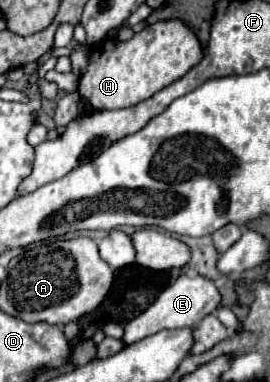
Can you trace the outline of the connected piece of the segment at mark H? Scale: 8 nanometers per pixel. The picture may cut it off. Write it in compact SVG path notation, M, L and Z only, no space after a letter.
M172 18L146 26L126 42L106 38L100 44L92 46L88 56L90 64L86 74L80 78L78 92L96 110L114 110L148 100L164 86L180 80L202 60L204 50L192 28L186 22Z

